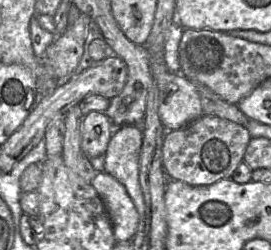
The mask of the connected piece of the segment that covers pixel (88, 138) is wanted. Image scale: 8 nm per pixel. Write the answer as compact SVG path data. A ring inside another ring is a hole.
M105 112L88 113L81 124L81 149L88 158L103 156L114 132Z

